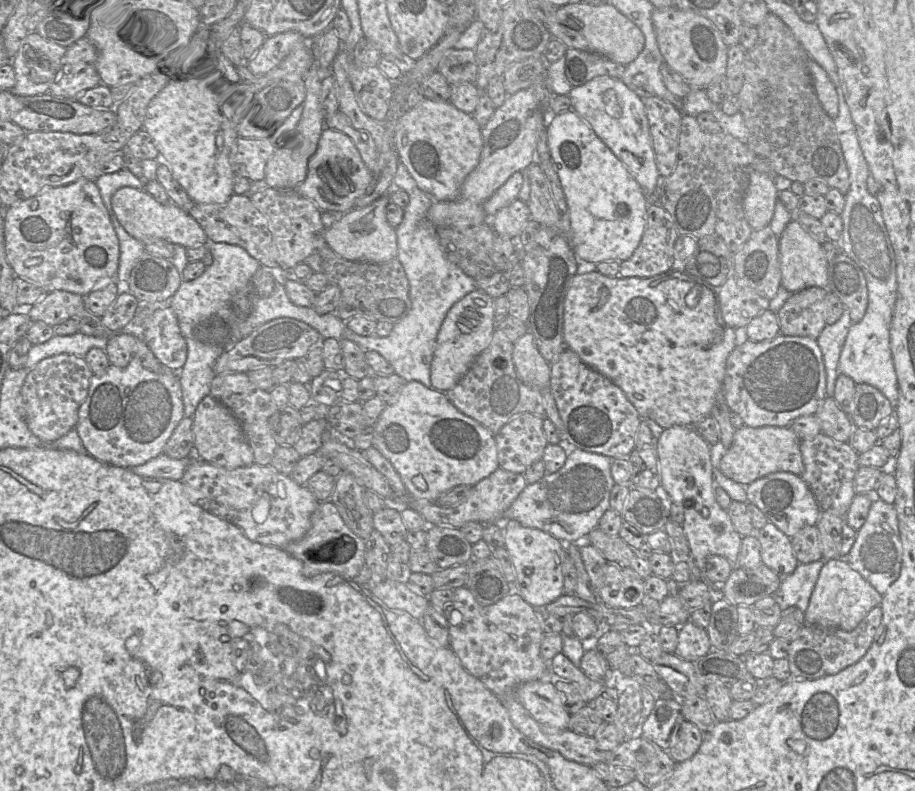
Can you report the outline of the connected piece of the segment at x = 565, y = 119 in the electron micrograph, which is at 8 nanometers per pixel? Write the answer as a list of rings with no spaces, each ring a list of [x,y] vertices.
[[[573,110],[549,118],[548,143],[567,200],[571,222],[570,244],[579,260],[600,263],[626,261],[639,246],[647,225],[648,195],[625,165]]]

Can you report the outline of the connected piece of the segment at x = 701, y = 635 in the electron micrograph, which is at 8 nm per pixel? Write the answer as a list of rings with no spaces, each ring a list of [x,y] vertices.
[[[690,621],[679,627],[678,645],[674,654],[684,660],[695,662],[711,651],[711,643],[706,629]]]

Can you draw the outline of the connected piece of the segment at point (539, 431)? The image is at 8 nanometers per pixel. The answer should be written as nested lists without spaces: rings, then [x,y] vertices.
[[[527,412],[516,415],[495,434],[495,443],[499,468],[515,474],[524,474],[530,465],[542,459],[548,444],[543,419]]]

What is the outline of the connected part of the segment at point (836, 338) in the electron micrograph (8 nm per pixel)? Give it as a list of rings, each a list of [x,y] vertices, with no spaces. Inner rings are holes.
[[[845,309],[838,321],[826,325],[816,341],[822,352],[826,370],[826,395],[833,397],[839,375],[838,364],[846,337],[852,326],[850,311]]]

